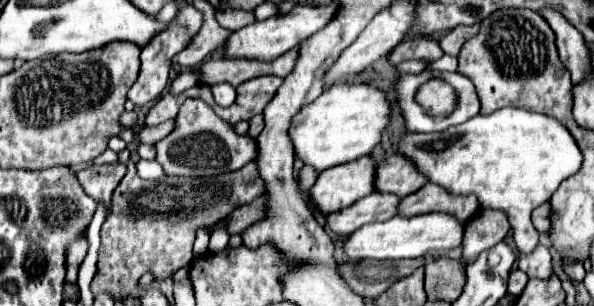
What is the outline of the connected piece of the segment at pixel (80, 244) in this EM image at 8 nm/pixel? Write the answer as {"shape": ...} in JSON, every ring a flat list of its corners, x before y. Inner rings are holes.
{"shape":[[82,235,82,239,72,243,70,249,68,249,68,275,66,275,66,279,72,285,76,285,76,289,78,289,78,267,82,263,82,259,86,257,86,251,88,251,86,235]]}

